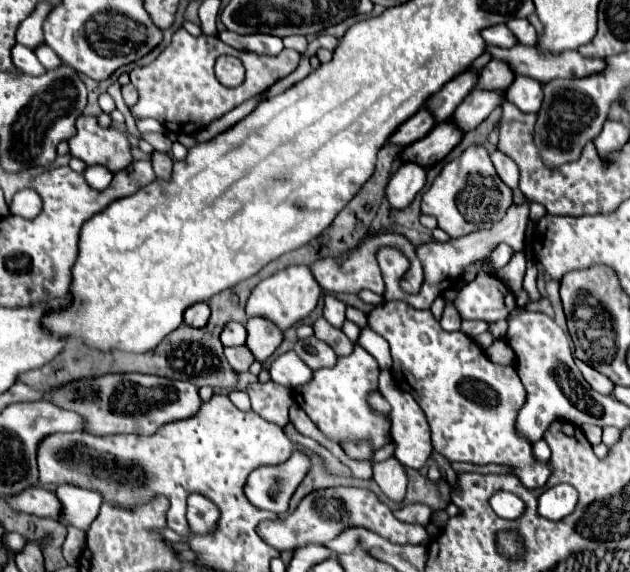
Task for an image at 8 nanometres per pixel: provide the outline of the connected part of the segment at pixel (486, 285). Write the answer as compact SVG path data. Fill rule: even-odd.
M480 272L472 282L458 290L454 306L462 320L498 322L510 314L510 310L516 306L516 300L494 274Z

